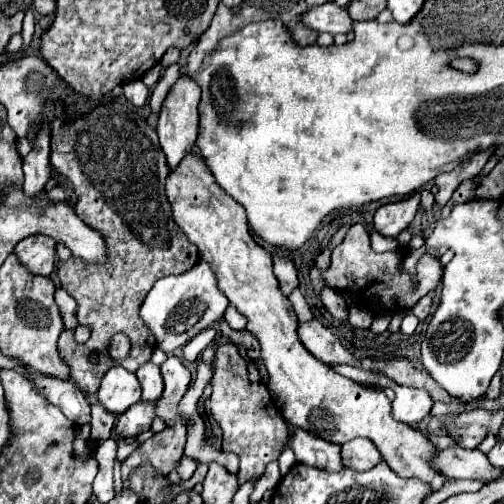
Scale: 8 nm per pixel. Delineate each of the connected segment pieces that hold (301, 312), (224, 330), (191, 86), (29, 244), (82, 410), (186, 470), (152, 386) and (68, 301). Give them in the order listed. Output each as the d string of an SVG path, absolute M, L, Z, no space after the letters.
M294 289L294 291L288 295L288 299L290 299L290 303L292 303L292 307L294 307L296 315L298 315L298 321L310 321L310 319L312 319L312 311L310 311L304 295L300 293L300 289Z
M224 319L221 320L219 328L223 336L230 338L236 344L244 345L247 350L247 355L250 358L254 360L259 359L261 355L260 344L256 337L247 329L244 329L244 331L234 331Z
M180 77L174 87L170 89L164 107L160 111L160 119L158 119L158 137L160 137L160 145L162 151L166 153L166 161L170 171L174 171L180 161L192 153L196 139L198 139L198 101L200 101L200 87L190 79L190 77Z
M44 235L26 237L14 247L14 255L30 273L48 277L56 265L56 241Z
M34 369L30 371L32 385L40 389L48 397L52 405L56 405L70 421L76 425L88 425L90 423L90 403L86 401L84 393L72 385L72 381L62 381L56 377L46 377L36 373Z
M184 456L181 459L178 467L176 468L176 471L178 472L182 480L188 480L192 477L196 469L196 461L189 457Z
M148 361L136 371L136 375L138 375L138 381L142 385L142 399L144 401L158 401L162 391L164 391L160 367L154 365L152 361Z
M56 289L56 303L58 303L58 309L62 313L66 329L76 329L78 327L78 323L76 323L78 303L64 289Z

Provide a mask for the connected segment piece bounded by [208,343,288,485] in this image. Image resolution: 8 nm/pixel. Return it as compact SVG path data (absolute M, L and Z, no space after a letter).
M234 343L218 347L218 353L214 357L212 397L208 403L212 417L224 431L222 451L230 451L240 457L240 467L236 473L238 485L246 483L246 479L260 479L266 465L280 457L288 439L288 427L268 387L264 383L250 383L246 361L240 357L238 347Z

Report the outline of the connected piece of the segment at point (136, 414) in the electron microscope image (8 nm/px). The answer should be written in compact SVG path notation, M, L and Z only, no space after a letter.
M140 401L140 403L132 405L126 413L122 413L118 417L116 433L122 439L126 439L126 437L138 437L142 431L150 429L152 419L154 419L154 403Z

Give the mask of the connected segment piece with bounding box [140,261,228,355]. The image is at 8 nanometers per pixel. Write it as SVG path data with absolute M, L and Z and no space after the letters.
M200 261L196 267L188 269L184 275L170 275L162 277L148 293L144 305L140 307L140 317L144 319L146 327L156 335L158 347L170 355L174 349L184 347L192 337L204 331L210 323L222 319L228 307L226 295L218 289L216 277L208 263Z

